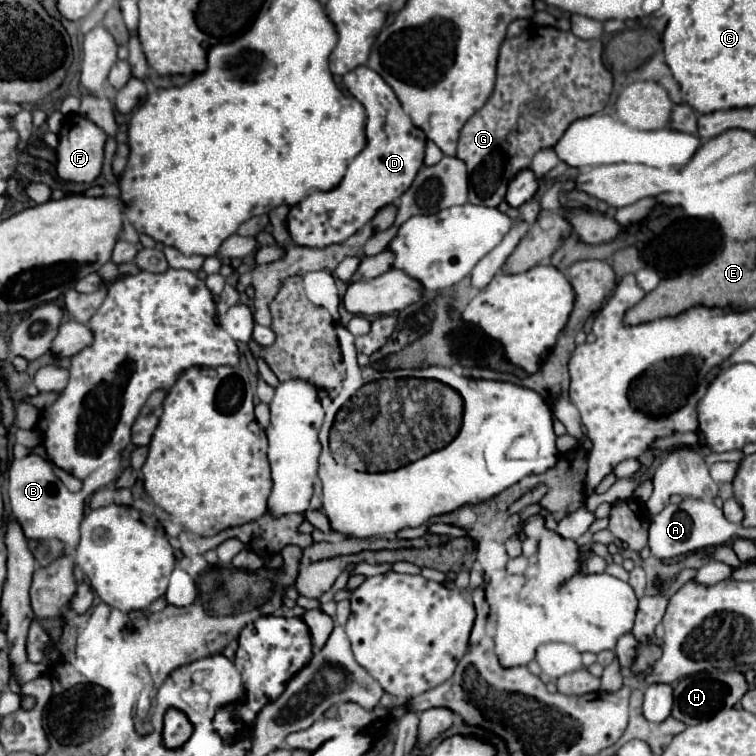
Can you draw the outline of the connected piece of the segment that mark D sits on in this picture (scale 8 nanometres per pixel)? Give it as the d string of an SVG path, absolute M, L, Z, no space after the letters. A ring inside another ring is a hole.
M361 65L343 75L343 87L367 111L367 147L353 159L343 183L331 191L315 191L291 207L289 233L291 239L303 247L327 247L349 239L371 221L379 209L395 203L409 189L423 165L425 133L413 125L409 115L401 109L393 89L379 73Z

